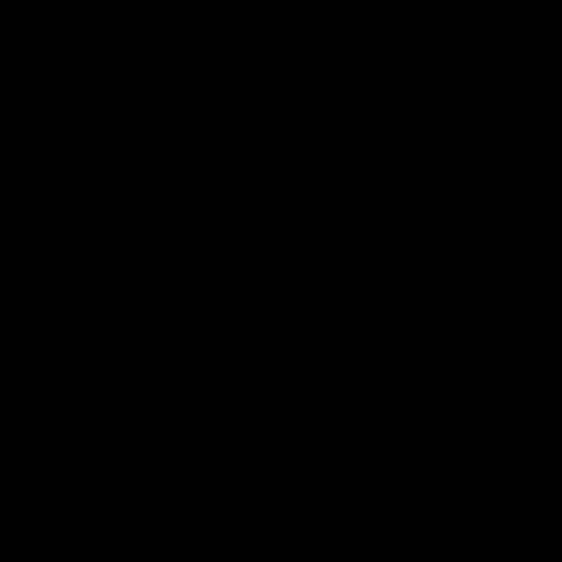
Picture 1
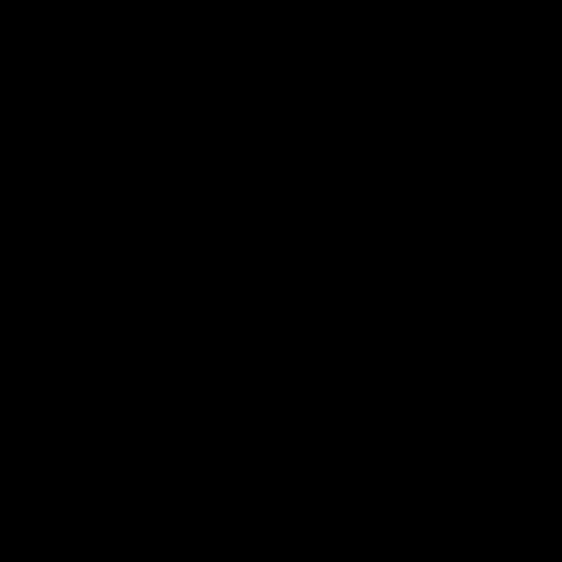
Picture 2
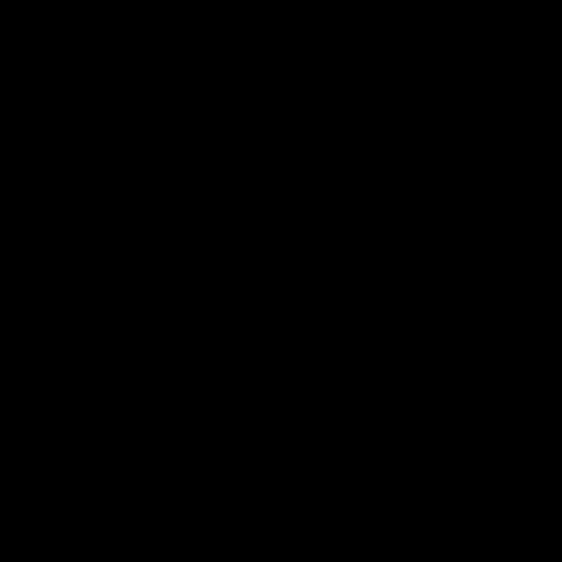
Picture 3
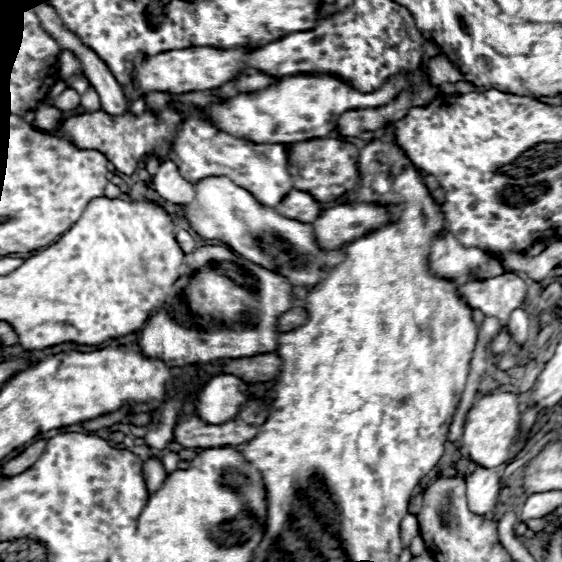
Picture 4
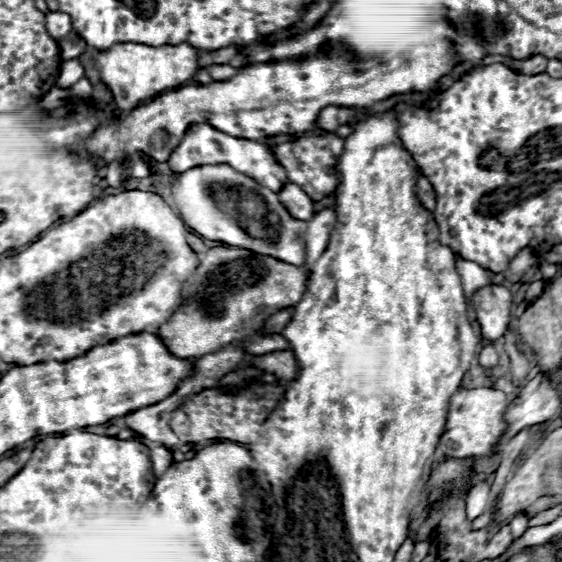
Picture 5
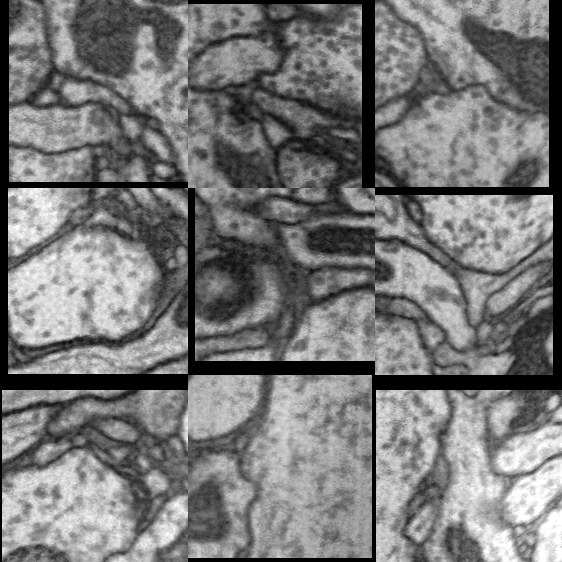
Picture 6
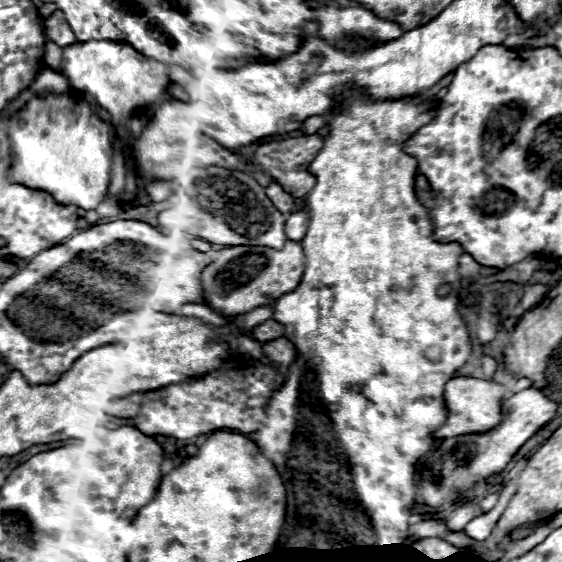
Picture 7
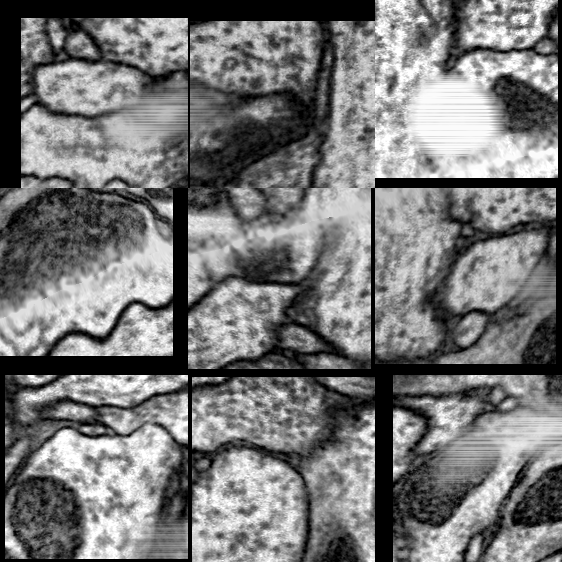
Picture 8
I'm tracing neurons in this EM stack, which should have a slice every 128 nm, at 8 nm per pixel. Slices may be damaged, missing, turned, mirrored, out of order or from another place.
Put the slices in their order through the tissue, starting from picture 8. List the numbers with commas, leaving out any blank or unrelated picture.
8, 7, 5, 4, 6

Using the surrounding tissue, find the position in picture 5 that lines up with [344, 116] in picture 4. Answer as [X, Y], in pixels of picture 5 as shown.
[328, 111]

